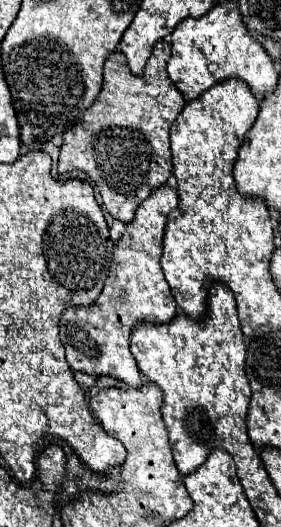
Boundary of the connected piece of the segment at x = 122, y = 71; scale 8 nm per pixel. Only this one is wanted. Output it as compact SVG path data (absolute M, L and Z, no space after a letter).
M160 40L152 56L146 62L144 74L134 76L126 64L126 58L122 52L112 52L104 64L104 84L102 92L98 94L96 102L84 112L82 122L74 126L72 130L64 132L64 144L60 148L58 158L58 172L68 174L72 170L80 170L96 184L100 190L102 202L108 208L110 216L120 220L122 224L130 224L134 220L136 208L160 186L168 182L172 176L172 160L170 160L170 140L168 132L172 122L180 116L184 110L186 100L176 90L172 80L166 74L166 62L170 58L170 44L166 40Z

